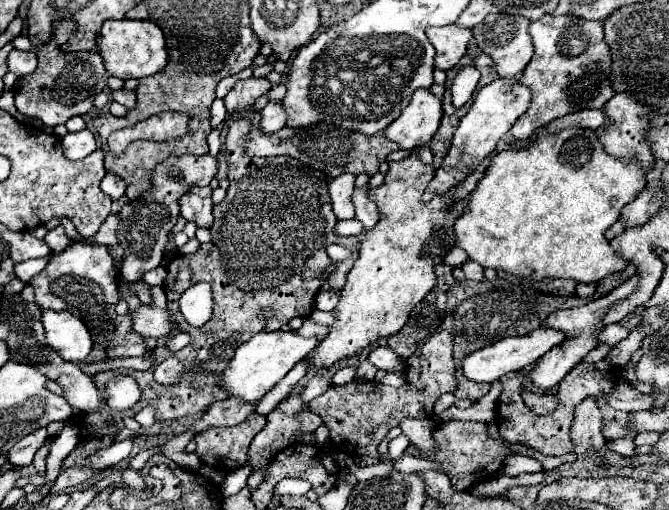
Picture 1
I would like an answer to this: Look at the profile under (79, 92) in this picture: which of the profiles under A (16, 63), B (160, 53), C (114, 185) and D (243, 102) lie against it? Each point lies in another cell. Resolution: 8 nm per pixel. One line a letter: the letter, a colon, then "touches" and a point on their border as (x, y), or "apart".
A: touches (32, 72)
B: touches (103, 62)
C: apart
D: apart

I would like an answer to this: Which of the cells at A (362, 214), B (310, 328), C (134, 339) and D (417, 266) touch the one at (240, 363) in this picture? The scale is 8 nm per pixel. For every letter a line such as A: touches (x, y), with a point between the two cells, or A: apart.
A: apart
B: touches (306, 336)
C: apart
D: touches (314, 348)

